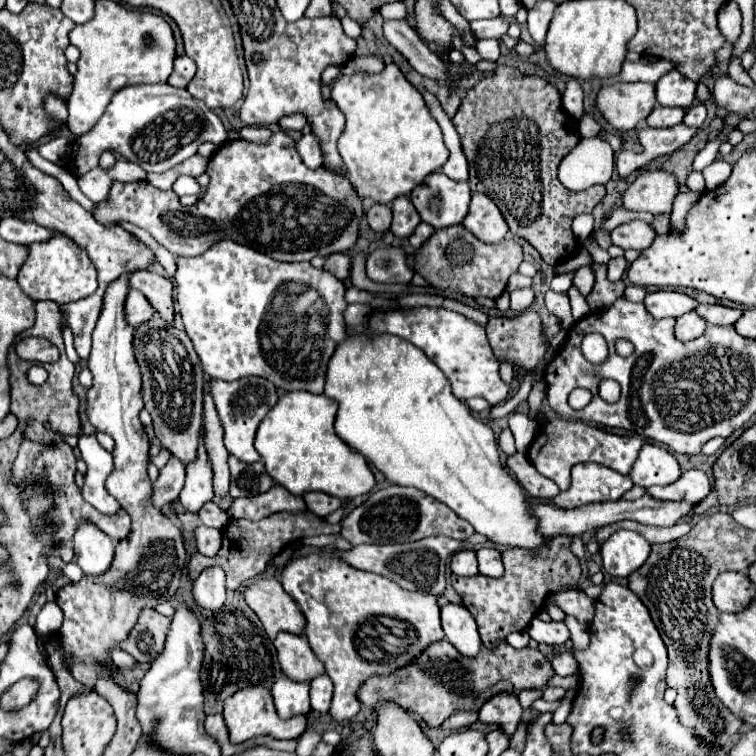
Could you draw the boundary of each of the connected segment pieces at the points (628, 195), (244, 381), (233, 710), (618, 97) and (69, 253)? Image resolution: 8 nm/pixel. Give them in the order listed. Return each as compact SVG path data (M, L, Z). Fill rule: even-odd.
M665 170L639 174L623 192L623 208L633 212L663 214L671 212L671 204L677 196L677 180Z
M257 376L241 378L237 382L223 382L223 380L211 378L209 380L209 392L211 392L211 398L215 402L217 414L223 422L223 428L225 428L227 452L237 456L239 460L257 462L261 456L253 446L255 432L257 432L257 426L263 420L263 416L269 412L269 408L273 408L277 404L277 388L269 380L263 380Z
M249 686L249 688L237 690L233 696L229 696L225 700L225 706L223 706L223 718L225 718L225 724L229 728L229 738L233 744L241 744L241 742L253 740L257 736L271 736L277 740L299 738L307 726L305 716L295 716L295 718L289 718L289 722L283 722L277 716L273 696L265 686Z
M633 82L633 84L613 84L605 86L597 94L597 108L603 118L615 130L633 130L639 120L645 120L653 106L653 84L649 82Z
M55 232L51 240L29 244L29 256L19 270L17 282L33 300L53 300L57 304L77 302L97 290L97 270L85 248L77 246L69 236Z

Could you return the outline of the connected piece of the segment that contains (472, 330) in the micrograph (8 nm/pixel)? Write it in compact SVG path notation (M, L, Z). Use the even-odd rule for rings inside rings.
M397 308L389 312L373 312L369 326L373 328L373 332L395 334L421 348L445 372L453 386L453 394L459 400L481 396L489 402L489 406L505 402L509 384L505 384L499 376L499 360L493 356L493 348L489 348L485 328L467 320L465 316L445 308Z

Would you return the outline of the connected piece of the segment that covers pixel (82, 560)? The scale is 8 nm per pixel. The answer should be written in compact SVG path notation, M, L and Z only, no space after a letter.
M81 524L75 532L75 562L85 574L107 572L113 562L115 542L93 524Z

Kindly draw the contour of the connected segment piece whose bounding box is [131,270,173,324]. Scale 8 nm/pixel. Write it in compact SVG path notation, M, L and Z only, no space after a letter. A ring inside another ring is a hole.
M137 270L131 276L131 288L141 290L161 318L173 324L173 282L157 272Z

